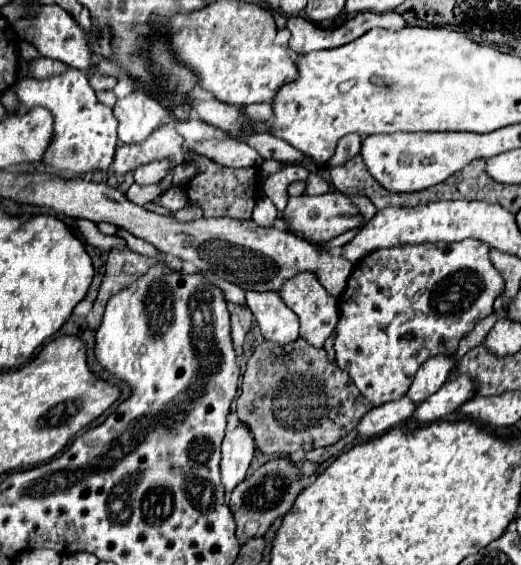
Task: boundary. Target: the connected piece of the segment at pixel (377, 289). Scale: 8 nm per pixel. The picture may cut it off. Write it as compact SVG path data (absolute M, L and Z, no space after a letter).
M479 240L427 242L377 250L355 264L347 288L339 296L335 352L337 364L349 372L355 386L369 402L373 402L373 406L405 396L417 368L425 360L437 354L455 354L459 340L493 312L493 300L503 292L505 284L489 262L487 252L489 246Z

